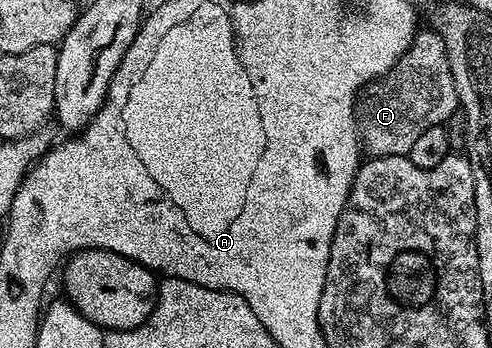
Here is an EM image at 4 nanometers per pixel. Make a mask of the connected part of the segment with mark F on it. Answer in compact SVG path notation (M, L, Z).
M419 30L394 69L371 80L356 101L361 147L367 148L371 157L407 155L428 126L445 125L459 108L452 66L440 34Z

